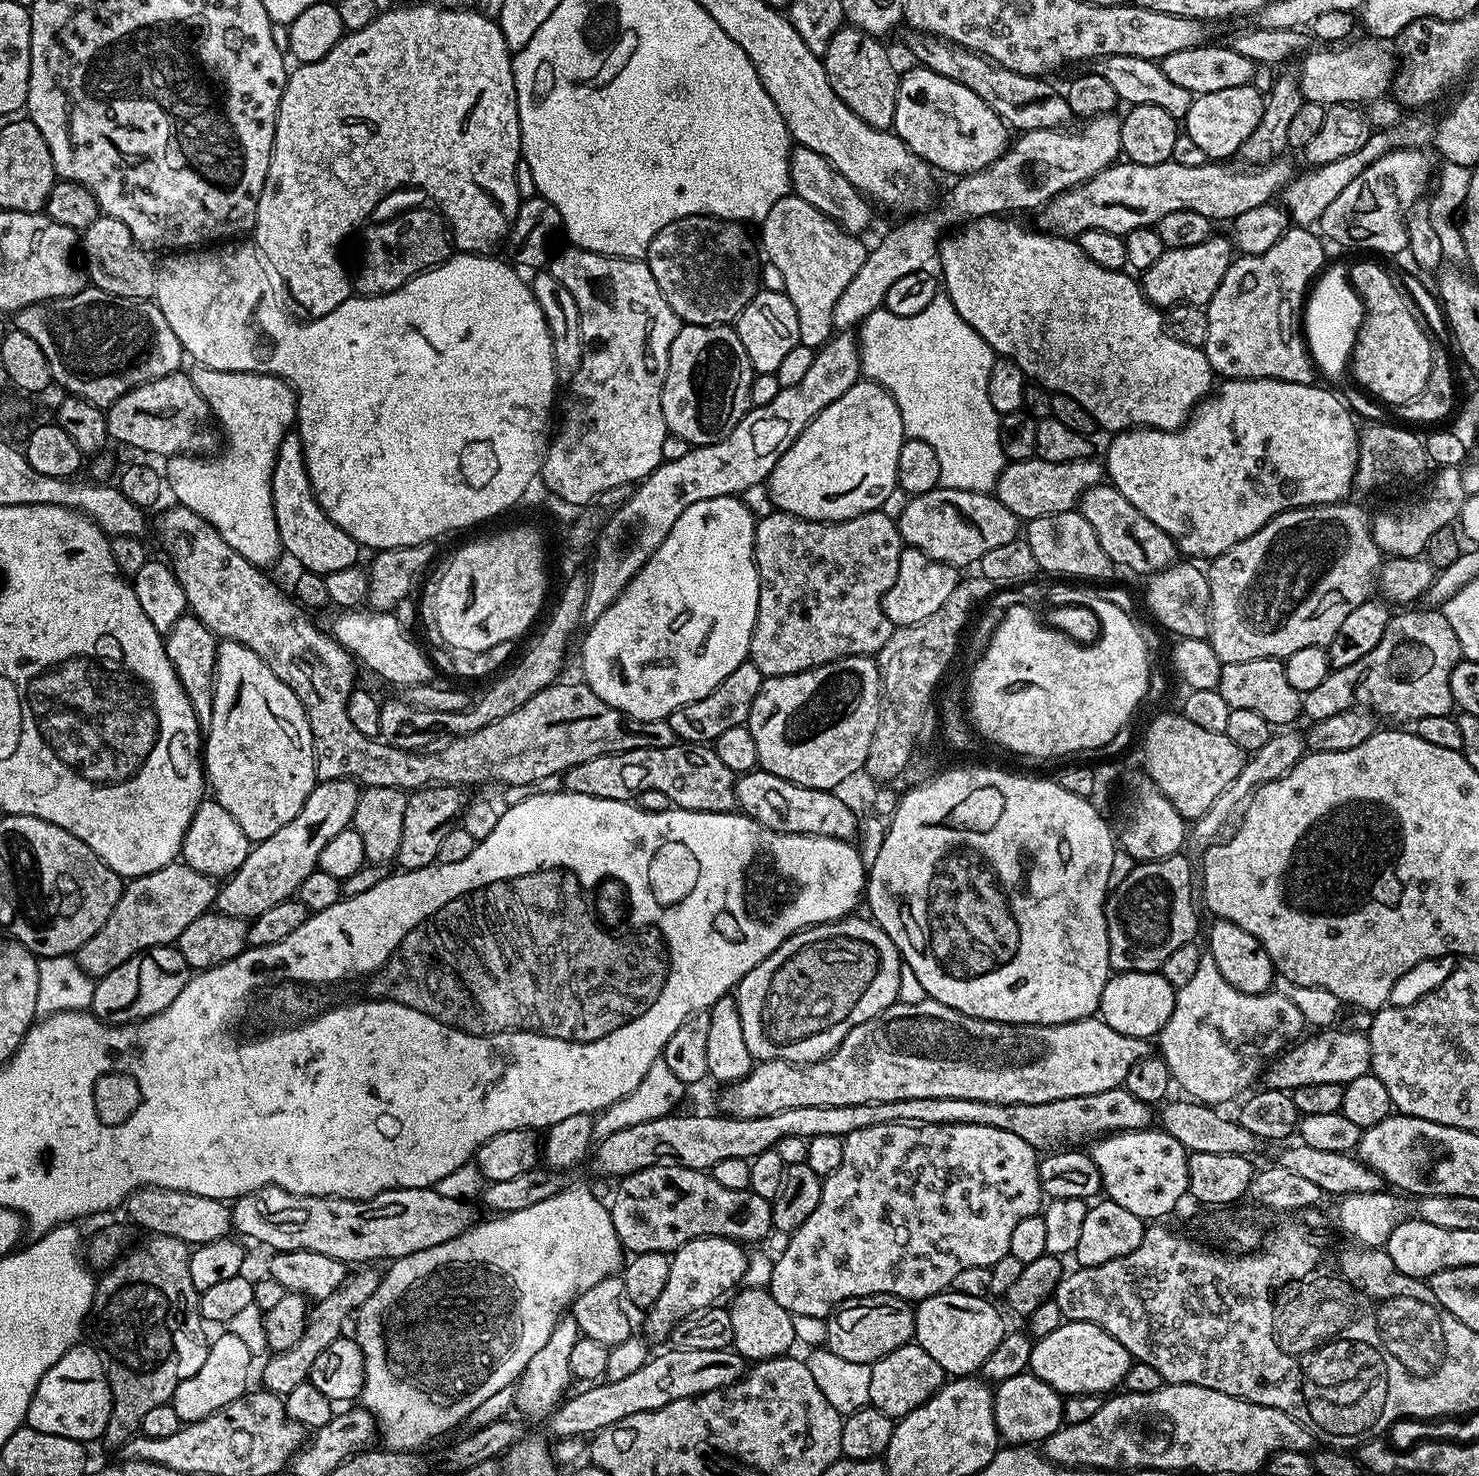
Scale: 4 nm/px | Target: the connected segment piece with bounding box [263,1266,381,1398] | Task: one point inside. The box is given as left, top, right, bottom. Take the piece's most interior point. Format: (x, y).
(284, 1370)

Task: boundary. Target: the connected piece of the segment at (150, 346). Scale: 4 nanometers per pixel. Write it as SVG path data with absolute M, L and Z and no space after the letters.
M85 286L78 294L70 294L66 298L54 298L53 300L43 300L37 304L27 304L25 308L19 309L15 313L14 319L16 319L15 331L30 334L30 338L34 338L34 342L38 342L42 354L46 354L46 362L50 362L50 374L53 381L57 385L61 384L65 388L63 390L65 393L82 398L86 402L105 410L114 402L118 402L118 398L122 398L122 394L142 386L146 382L154 382L154 378L166 378L173 372L181 371L182 365L180 363L186 360L183 346L178 342L178 338L174 338L174 330L170 330L166 318L162 318L162 310L152 300L131 300L121 296L111 296L110 293L103 292L100 288Z

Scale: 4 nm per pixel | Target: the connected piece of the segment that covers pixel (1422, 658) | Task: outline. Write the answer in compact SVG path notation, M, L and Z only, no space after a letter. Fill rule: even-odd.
M1412 610L1397 611L1389 619L1382 642L1360 661L1358 668L1364 673L1356 684L1355 703L1388 720L1415 722L1430 714L1449 715L1454 708L1450 674L1462 659L1458 634L1450 630L1443 611L1408 611Z

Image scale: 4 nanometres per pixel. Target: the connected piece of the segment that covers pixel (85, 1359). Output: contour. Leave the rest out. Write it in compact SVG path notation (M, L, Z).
M81 1342L75 1348L66 1350L46 1374L42 1374L42 1382L38 1382L38 1390L34 1390L34 1398L28 1407L26 1417L27 1427L34 1430L42 1430L42 1434L58 1434L62 1438L89 1442L88 1440L99 1441L104 1435L106 1426L110 1422L110 1410L112 1409L112 1391L110 1382L106 1378L104 1369L104 1357L100 1355L95 1347Z

